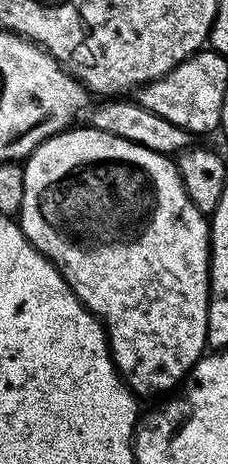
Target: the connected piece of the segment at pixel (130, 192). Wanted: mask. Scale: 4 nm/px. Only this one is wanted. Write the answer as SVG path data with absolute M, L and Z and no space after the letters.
M82 125L82 130L70 128L46 138L24 159L23 204L19 215L21 231L29 243L44 256L56 270L67 280L75 296L95 315L109 336L109 351L125 385L138 396L144 394L161 394L173 392L189 376L189 369L206 353L207 347L207 304L209 303L209 218L195 208L183 188L183 180L177 171L177 163L168 154L151 152L131 140L111 136L92 126Z

